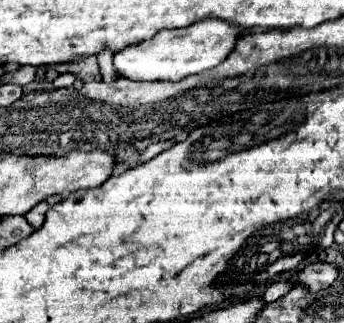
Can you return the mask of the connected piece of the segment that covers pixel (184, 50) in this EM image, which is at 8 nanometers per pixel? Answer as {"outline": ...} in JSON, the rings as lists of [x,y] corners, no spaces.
{"outline":[[[200,20],[186,28],[160,30],[152,40],[128,46],[114,54],[114,70],[130,80],[180,80],[218,66],[234,48],[242,30],[222,20]]]}

